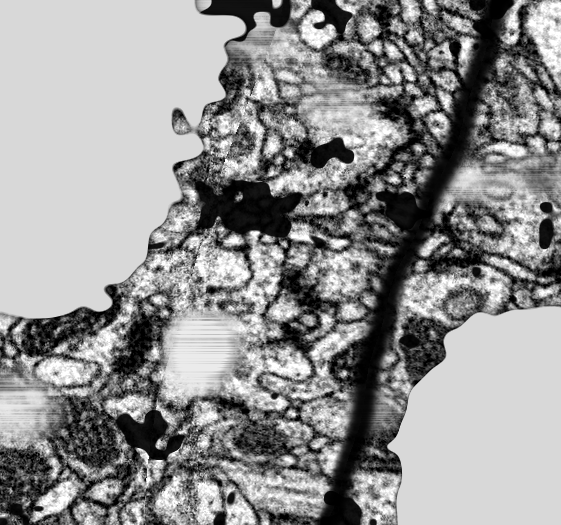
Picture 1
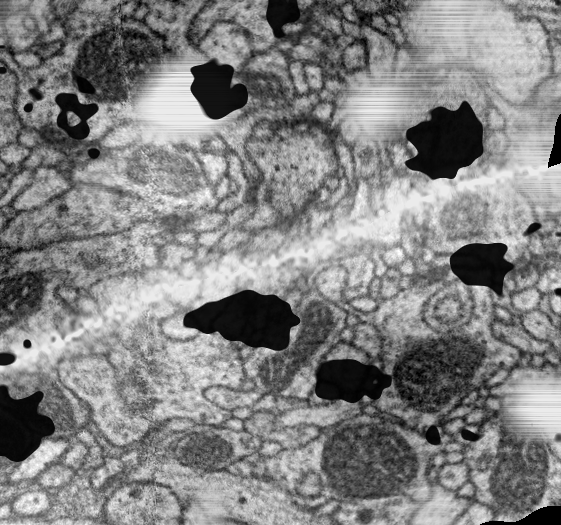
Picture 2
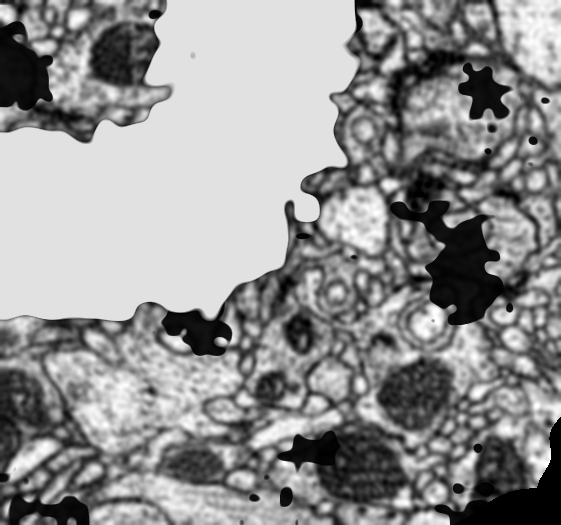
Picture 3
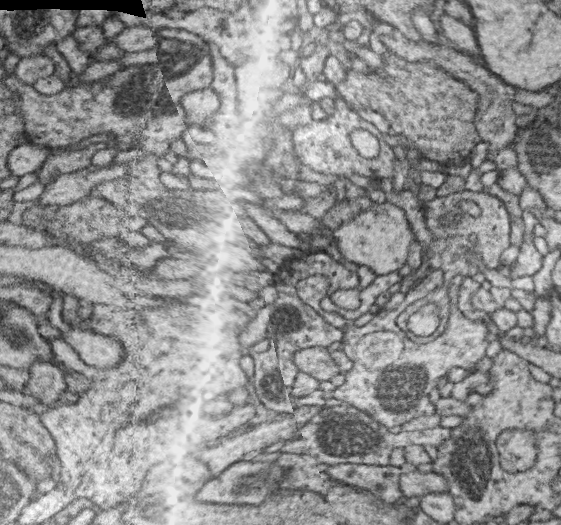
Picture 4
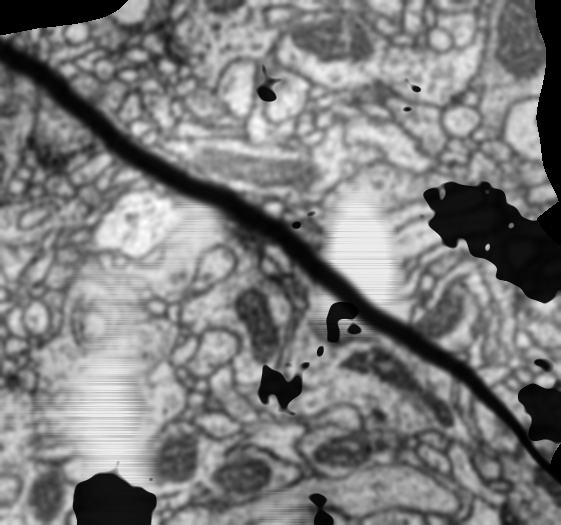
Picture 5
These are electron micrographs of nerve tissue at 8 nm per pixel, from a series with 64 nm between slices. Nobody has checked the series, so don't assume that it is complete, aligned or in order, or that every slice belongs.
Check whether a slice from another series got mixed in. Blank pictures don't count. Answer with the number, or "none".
none

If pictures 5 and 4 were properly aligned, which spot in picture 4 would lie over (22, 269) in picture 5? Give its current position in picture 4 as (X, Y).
(484, 251)

